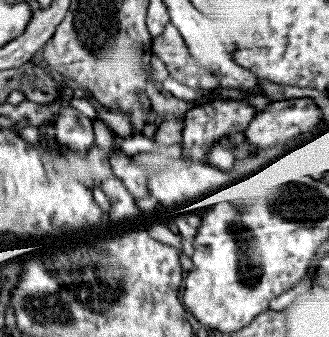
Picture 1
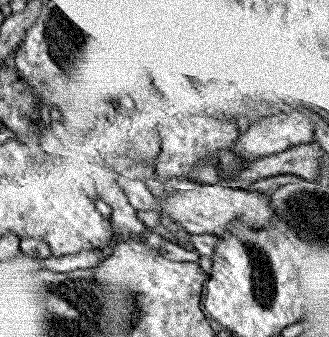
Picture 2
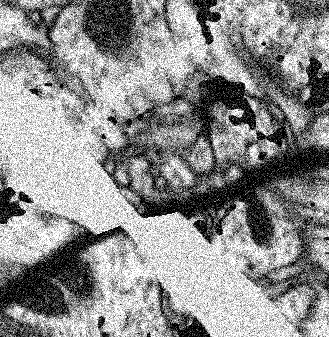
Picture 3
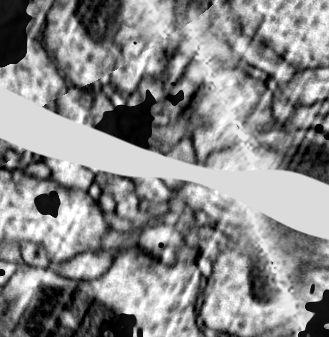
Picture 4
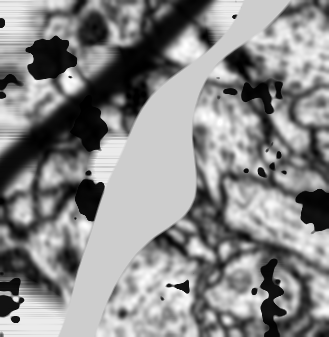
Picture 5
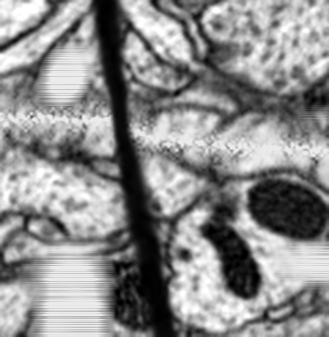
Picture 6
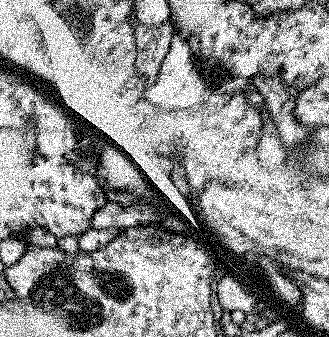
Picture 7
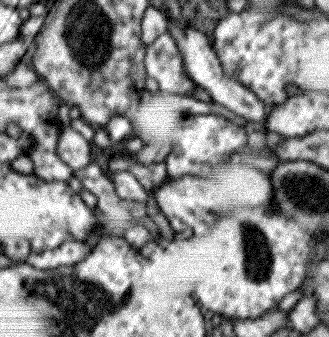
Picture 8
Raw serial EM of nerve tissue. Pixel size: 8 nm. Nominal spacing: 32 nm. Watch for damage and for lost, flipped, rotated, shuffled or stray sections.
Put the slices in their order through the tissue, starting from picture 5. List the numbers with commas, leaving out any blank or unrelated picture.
5, 7, 3, 4, 8, 2, 1, 6

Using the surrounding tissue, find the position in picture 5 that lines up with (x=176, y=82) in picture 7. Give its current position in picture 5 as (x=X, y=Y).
(x=184, y=45)

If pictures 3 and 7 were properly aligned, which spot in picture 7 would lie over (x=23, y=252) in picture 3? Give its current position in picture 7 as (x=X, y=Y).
(x=49, y=207)

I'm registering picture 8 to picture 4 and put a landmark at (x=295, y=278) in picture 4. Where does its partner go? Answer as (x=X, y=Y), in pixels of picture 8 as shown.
(x=304, y=266)

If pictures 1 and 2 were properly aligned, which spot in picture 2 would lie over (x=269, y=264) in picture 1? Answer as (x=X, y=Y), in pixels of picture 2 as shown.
(x=283, y=290)

